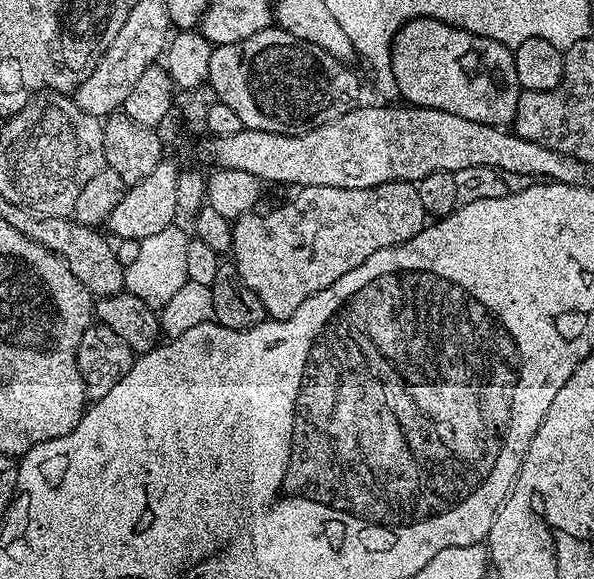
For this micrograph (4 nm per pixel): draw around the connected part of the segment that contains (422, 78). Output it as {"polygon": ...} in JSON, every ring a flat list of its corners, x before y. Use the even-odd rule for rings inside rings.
{"polygon":[[420,16,417,20,403,24,402,29,394,36,394,42,390,45,390,65,396,78,398,96,406,99,403,101,407,105,444,110,448,114,468,118,468,122,495,126,513,125,514,115,518,109,520,87,514,65,514,53,507,45,445,24,443,20]]}

